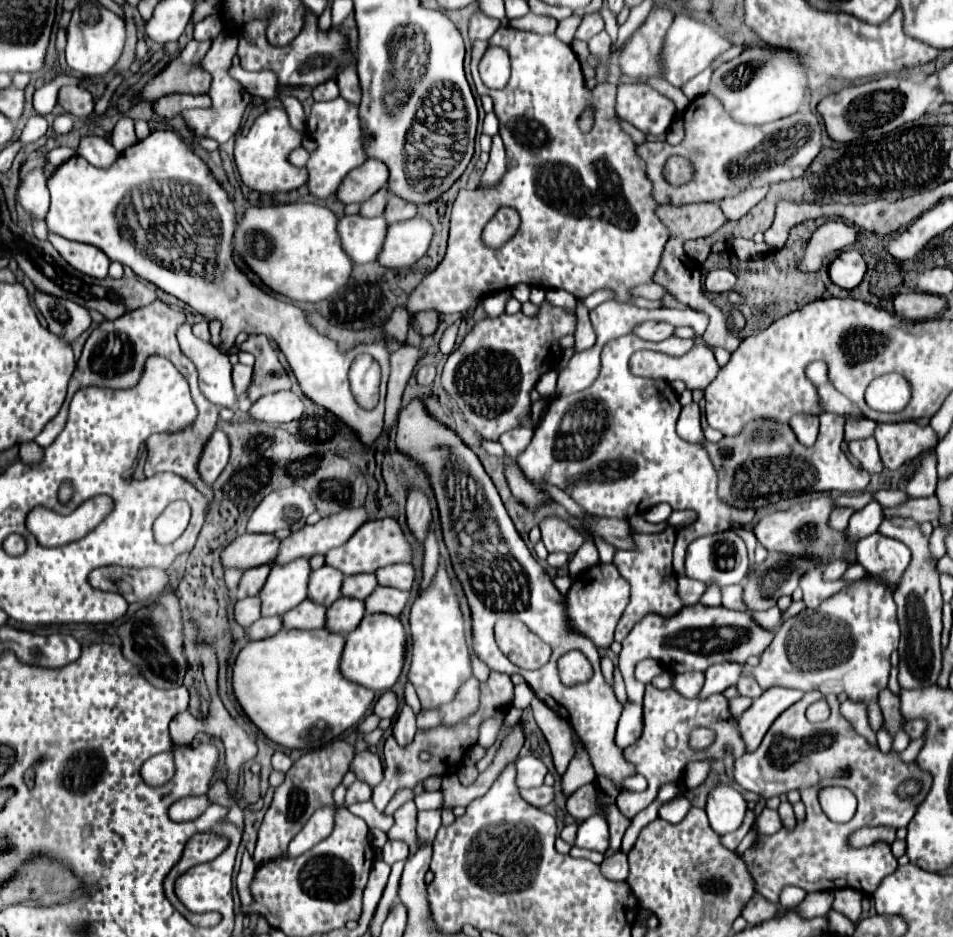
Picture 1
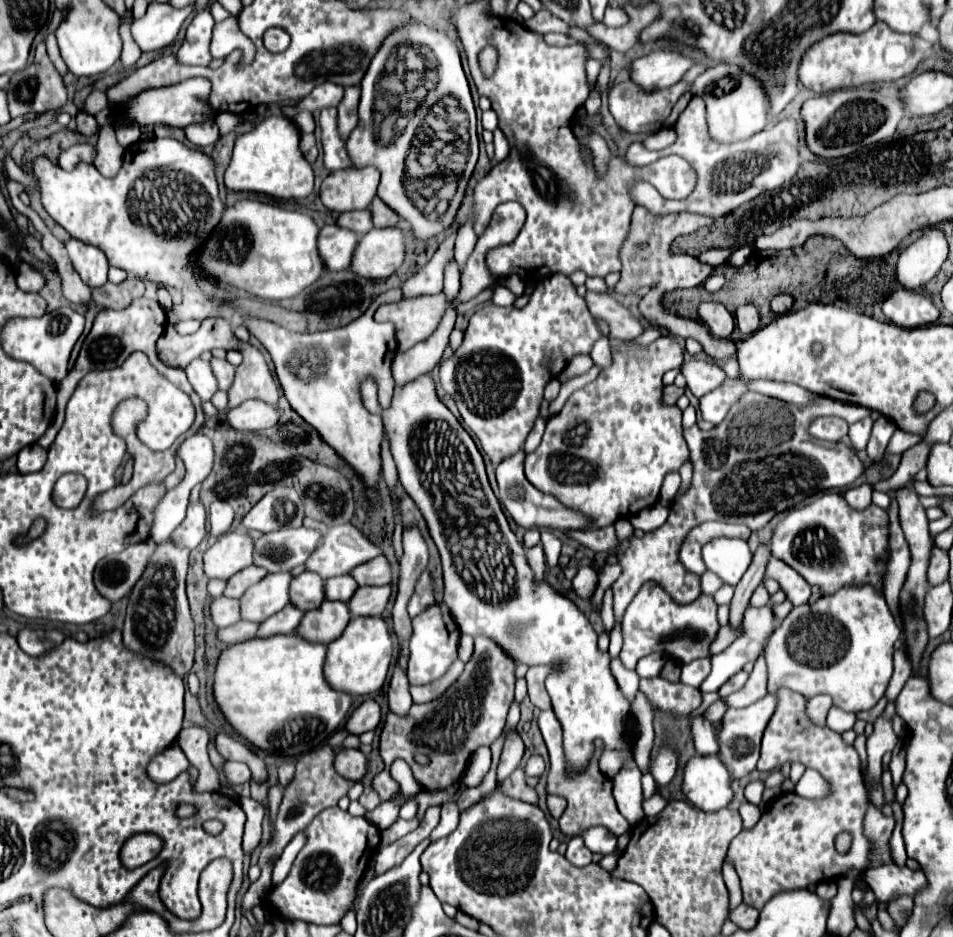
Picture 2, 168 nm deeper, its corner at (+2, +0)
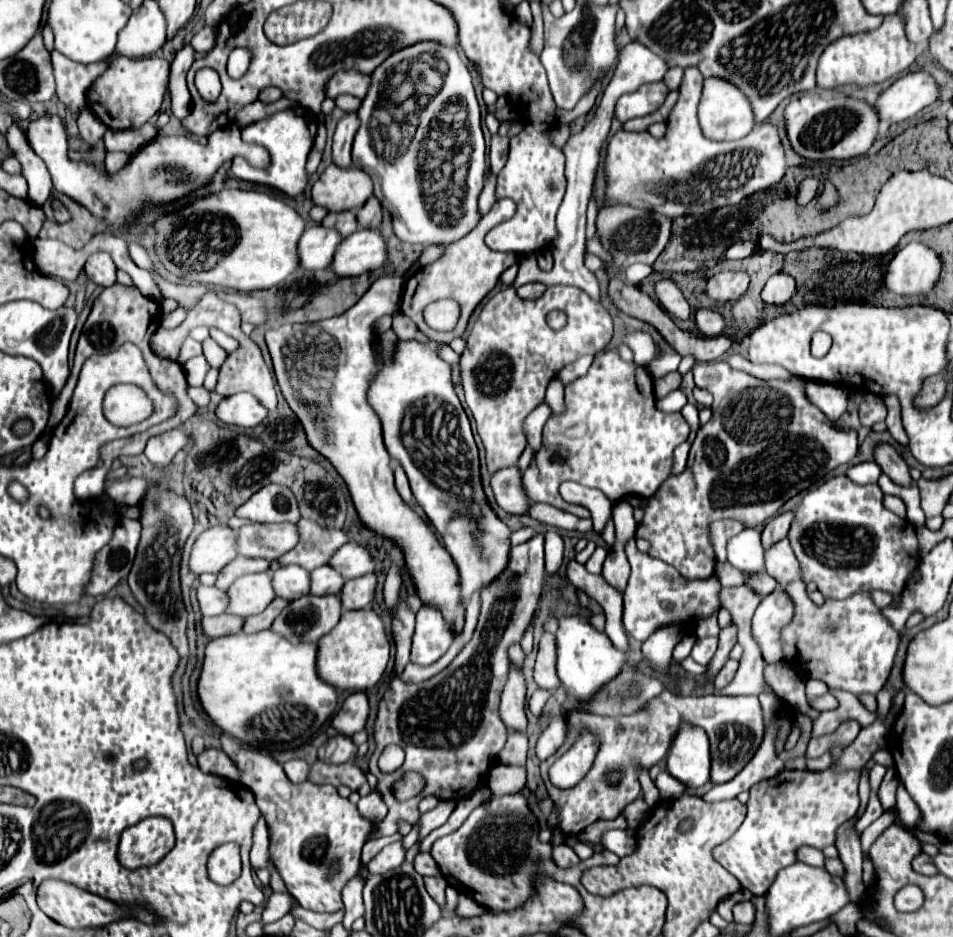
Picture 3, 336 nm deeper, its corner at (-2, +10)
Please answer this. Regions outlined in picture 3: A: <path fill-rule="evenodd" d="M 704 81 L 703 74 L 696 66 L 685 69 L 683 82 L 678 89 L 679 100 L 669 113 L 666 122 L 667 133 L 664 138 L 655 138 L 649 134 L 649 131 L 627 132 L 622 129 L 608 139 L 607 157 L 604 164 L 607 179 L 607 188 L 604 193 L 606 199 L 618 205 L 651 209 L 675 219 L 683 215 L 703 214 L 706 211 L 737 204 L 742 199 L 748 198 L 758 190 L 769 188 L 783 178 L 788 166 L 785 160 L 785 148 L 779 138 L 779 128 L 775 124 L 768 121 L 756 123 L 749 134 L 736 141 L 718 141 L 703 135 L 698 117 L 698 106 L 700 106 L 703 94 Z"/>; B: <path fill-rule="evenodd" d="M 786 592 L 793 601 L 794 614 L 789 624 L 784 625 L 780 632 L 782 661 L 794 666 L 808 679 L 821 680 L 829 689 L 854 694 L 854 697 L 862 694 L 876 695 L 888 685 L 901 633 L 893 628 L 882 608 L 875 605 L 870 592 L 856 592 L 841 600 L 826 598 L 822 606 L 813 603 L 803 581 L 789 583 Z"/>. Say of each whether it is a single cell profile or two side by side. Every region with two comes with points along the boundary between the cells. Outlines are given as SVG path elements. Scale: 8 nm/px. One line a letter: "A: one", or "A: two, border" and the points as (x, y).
A: one
B: one

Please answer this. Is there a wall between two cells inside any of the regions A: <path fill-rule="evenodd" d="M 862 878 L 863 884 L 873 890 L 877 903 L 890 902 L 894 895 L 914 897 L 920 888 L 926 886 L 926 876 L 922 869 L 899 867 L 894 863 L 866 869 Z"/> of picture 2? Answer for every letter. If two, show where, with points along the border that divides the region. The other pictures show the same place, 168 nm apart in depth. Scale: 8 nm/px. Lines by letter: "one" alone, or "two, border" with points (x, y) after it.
A: one

